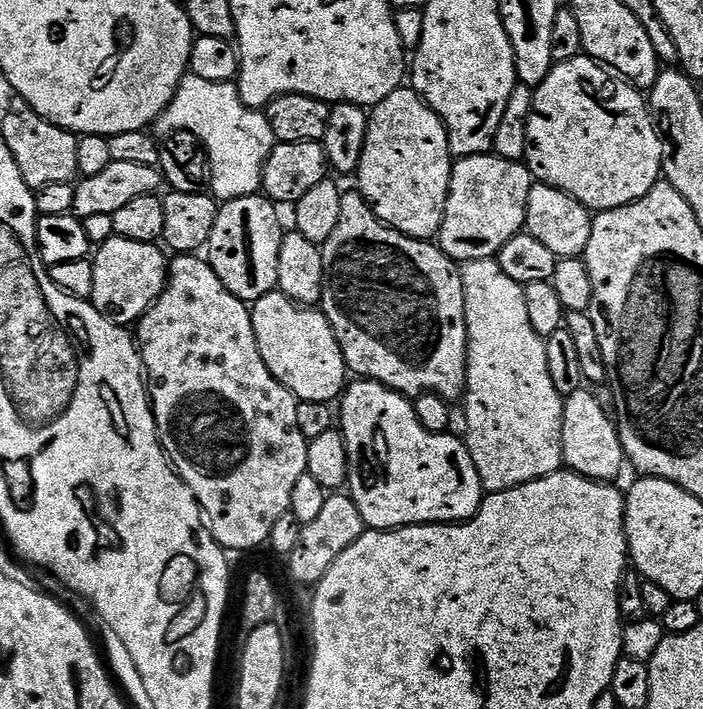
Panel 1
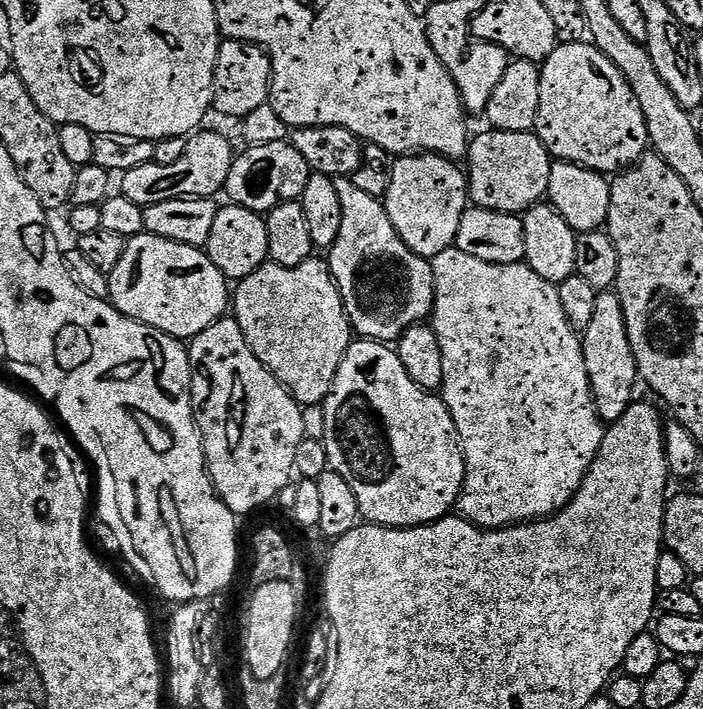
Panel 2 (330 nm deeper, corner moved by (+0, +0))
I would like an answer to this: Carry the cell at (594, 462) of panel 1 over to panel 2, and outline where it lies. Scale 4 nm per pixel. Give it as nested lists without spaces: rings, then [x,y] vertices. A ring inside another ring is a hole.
[[[615,291],[599,293],[593,321],[583,329],[582,343],[588,377],[592,383],[592,396],[596,399],[601,420],[611,422],[622,418],[622,414],[626,414],[626,410],[634,403],[632,391],[638,385],[638,373],[622,302]]]

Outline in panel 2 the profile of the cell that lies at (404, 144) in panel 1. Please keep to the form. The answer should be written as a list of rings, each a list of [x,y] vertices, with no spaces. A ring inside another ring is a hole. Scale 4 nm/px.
[[[423,151],[419,154],[401,156],[392,165],[392,182],[386,197],[388,216],[394,222],[398,234],[410,251],[421,258],[442,254],[442,250],[453,247],[463,214],[470,208],[468,178],[463,167],[455,159],[439,156],[437,152]]]

